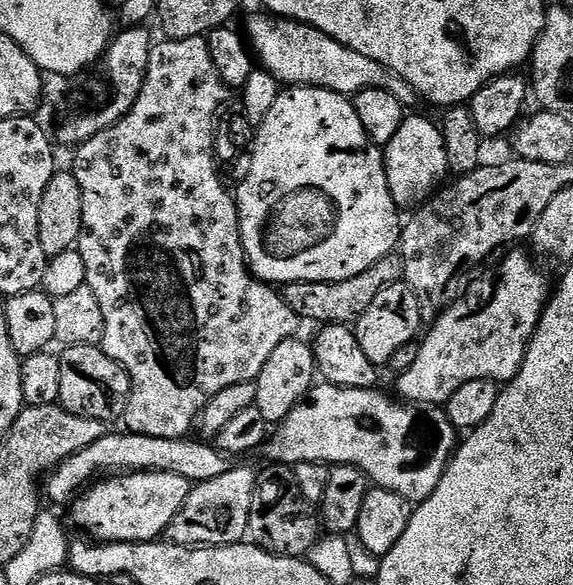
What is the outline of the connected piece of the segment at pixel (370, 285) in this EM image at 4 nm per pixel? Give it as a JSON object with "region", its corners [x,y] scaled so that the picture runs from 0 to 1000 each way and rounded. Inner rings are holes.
{"region":[[[695,432],[674,434],[651,458],[637,458],[623,472],[609,472],[609,479],[593,482],[504,482],[492,491],[496,513],[518,533],[531,552],[557,550],[564,557],[613,557],[627,549],[630,540],[672,499],[672,492],[686,492],[686,485],[703,480],[703,444]]]}

